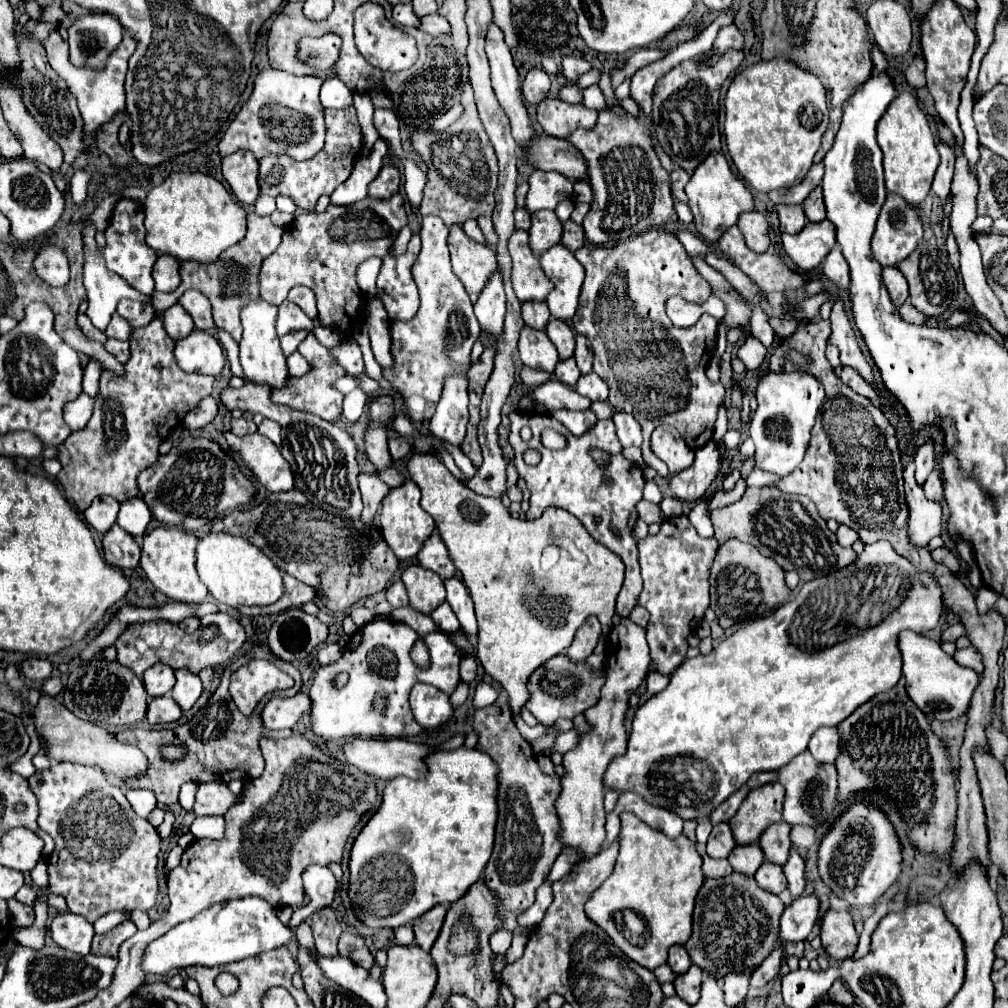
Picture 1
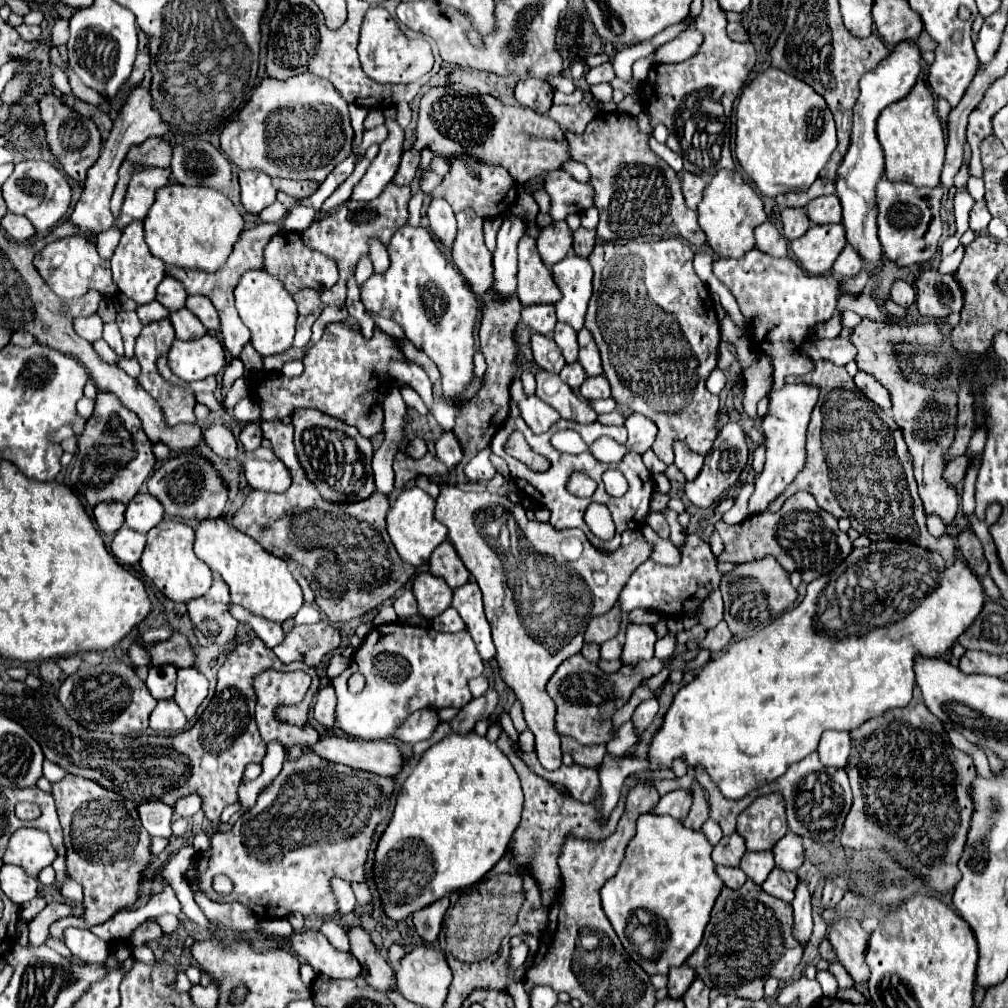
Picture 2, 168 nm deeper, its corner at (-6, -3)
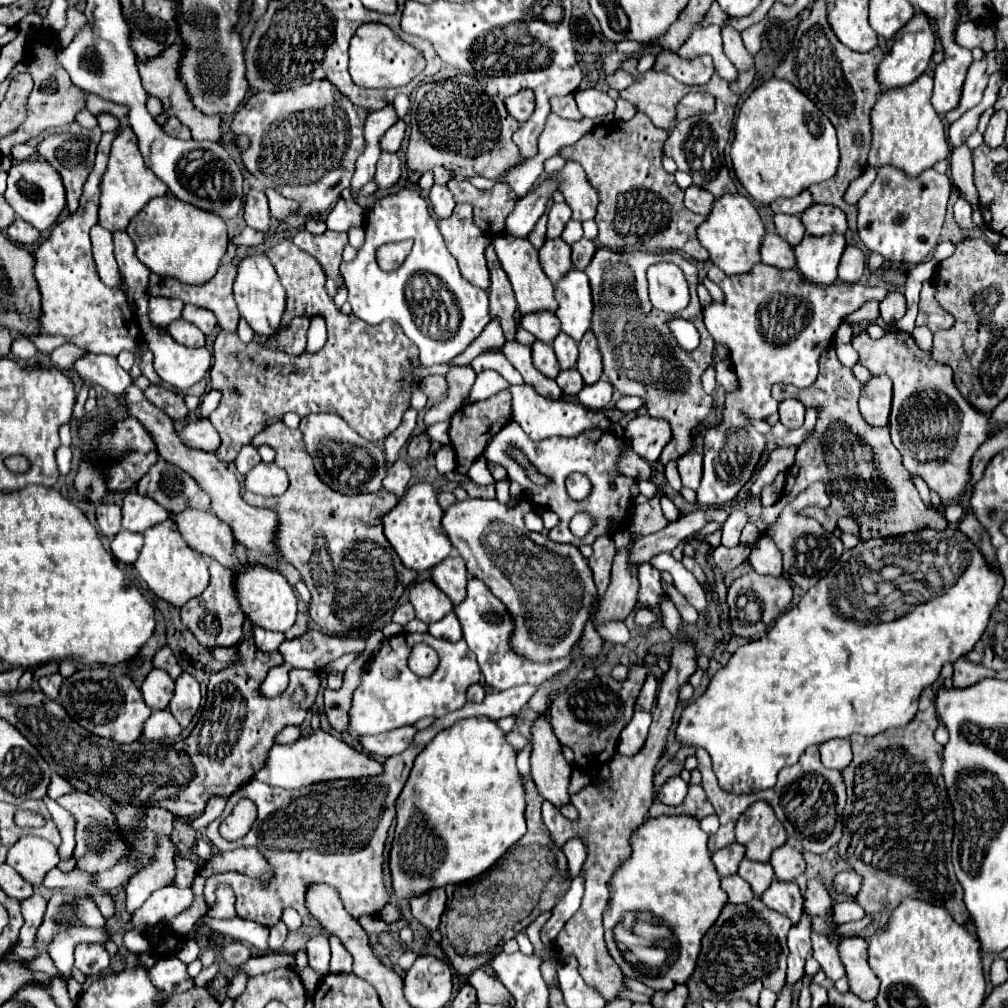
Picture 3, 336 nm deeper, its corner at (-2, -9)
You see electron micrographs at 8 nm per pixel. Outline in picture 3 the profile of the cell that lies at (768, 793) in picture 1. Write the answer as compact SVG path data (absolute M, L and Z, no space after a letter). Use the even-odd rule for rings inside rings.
M766 801L750 805L736 823L736 841L746 847L746 857L752 861L768 863L772 851L782 847L786 839L786 829Z

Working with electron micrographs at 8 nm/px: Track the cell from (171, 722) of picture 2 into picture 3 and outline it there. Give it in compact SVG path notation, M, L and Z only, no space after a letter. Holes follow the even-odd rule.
M164 709L164 711L152 711L148 721L144 723L144 737L148 741L160 741L160 739L178 739L182 733L182 727L174 719L174 715Z

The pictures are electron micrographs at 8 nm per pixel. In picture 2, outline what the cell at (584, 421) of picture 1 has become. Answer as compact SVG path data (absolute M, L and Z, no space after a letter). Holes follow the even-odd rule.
M538 369L536 395L548 405L552 405L562 415L562 419L570 419L578 423L596 421L596 413L586 405L584 399L578 399L574 391L566 383L562 383L562 379L556 373Z

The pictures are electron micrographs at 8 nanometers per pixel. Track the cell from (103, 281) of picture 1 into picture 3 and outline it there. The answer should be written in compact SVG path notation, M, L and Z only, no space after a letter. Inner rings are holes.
M86 353L74 363L74 368L82 377L82 388L74 404L74 420L77 422L81 422L86 414L84 405L90 385L100 385L112 395L120 395L120 397L132 385L132 377L118 365L116 357L110 355Z

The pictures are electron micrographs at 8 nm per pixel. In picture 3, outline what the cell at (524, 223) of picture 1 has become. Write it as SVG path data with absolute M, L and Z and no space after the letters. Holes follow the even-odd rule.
M554 203L550 213L548 213L548 233L546 233L546 237L548 239L560 237L562 229L570 221L570 217L572 217L572 213L570 213L570 207L566 203Z

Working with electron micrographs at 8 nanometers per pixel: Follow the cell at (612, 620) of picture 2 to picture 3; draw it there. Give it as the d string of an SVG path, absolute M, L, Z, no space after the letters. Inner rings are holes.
M630 545L622 547L612 565L612 579L608 591L600 599L594 625L608 619L626 619L638 603L638 565L630 563Z

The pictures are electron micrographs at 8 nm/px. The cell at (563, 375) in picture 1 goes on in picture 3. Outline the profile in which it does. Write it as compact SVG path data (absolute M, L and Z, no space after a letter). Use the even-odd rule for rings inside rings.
M566 369L566 371L560 371L558 377L556 377L556 383L560 385L562 393L566 397L574 397L580 393L580 389L584 387L584 381L580 377L580 373L576 369Z

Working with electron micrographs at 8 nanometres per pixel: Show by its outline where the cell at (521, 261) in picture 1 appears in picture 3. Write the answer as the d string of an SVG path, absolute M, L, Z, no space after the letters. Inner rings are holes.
M510 235L494 237L492 243L496 247L496 255L498 255L500 263L502 263L502 269L506 271L506 275L508 275L512 287L514 287L518 309L522 311L522 315L534 313L534 311L556 311L554 285L550 283L550 279L542 271L540 261L538 261L538 251L532 247L532 243L528 239L510 237Z

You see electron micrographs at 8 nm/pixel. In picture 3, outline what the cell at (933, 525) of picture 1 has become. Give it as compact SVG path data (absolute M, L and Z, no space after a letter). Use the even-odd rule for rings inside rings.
M904 331L880 339L860 333L854 337L852 347L860 353L860 363L868 367L872 375L888 375L894 381L890 431L904 467L920 475L930 489L938 491L942 501L958 497L970 481L970 463L976 449L994 431L990 415L974 409L962 393L958 393L956 385L952 385L952 369L936 363L930 353L918 349L912 335Z

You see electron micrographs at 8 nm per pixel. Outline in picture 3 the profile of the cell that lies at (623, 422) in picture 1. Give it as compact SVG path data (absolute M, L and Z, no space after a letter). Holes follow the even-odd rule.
M642 415L628 423L626 435L632 441L634 451L648 463L654 463L658 461L662 449L668 445L672 429L666 419L654 419L650 415Z

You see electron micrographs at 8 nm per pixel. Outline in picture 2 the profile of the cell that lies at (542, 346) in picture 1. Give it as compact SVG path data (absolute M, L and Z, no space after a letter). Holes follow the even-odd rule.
M532 333L532 353L534 353L534 361L538 363L540 369L546 369L550 373L562 371L564 359L562 359L558 345L554 343L554 339L550 335Z

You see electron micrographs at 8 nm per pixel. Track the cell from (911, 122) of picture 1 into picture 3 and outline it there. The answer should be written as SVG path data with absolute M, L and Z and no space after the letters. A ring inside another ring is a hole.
M924 73L906 89L890 89L892 93L882 93L872 109L872 149L868 155L868 165L880 169L882 165L894 165L906 175L916 177L924 169L934 167L936 161L942 161L950 153L946 141L944 123L938 113L932 109L932 75Z

